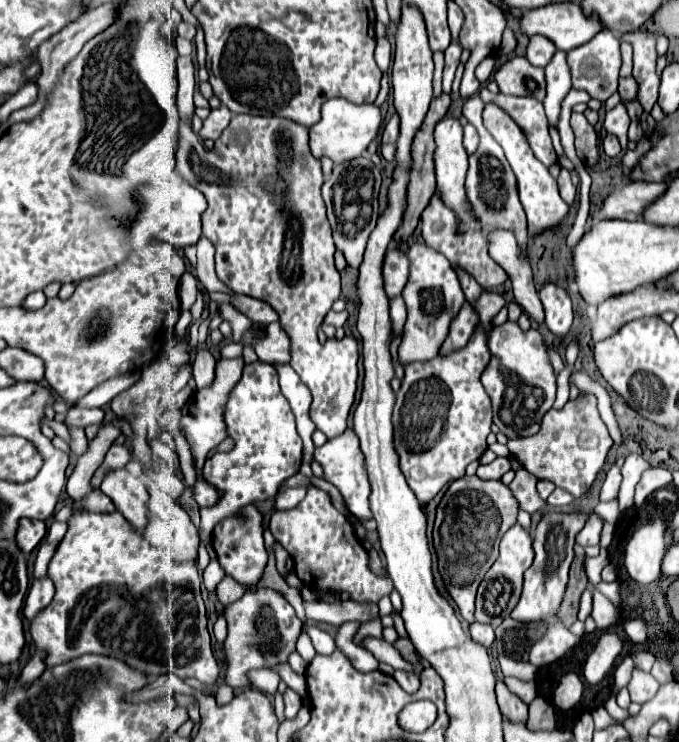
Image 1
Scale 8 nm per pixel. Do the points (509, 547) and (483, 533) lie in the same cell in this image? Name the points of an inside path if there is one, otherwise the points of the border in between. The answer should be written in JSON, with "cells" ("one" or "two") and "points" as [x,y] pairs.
{"cells":"two","points":[[475,619],[475,599],[478,586],[484,579],[486,572],[498,559],[499,545],[504,534],[516,523]]}

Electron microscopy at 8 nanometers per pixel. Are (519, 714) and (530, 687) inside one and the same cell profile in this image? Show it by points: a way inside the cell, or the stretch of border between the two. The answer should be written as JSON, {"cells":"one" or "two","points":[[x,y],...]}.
{"cells":"two","points":[[504,681],[506,683],[506,686],[511,691],[514,691],[528,705]]}

